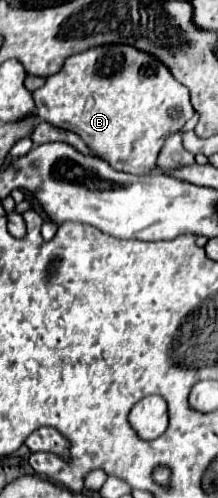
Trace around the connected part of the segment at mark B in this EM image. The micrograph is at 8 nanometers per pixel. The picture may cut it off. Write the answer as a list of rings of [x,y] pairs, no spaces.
[[[99,45],[71,55],[65,59],[59,73],[47,77],[45,85],[33,91],[33,99],[37,105],[37,117],[41,121],[47,121],[59,129],[75,131],[113,169],[135,175],[149,173],[153,169],[163,141],[171,133],[181,131],[181,127],[195,113],[189,103],[189,91],[173,79],[169,69],[157,61],[155,55],[131,45]]]

